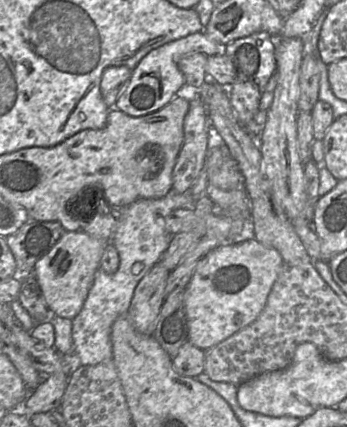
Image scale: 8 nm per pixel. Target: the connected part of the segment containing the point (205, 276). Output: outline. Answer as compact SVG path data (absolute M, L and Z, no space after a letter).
M252 237L212 251L197 265L185 288L188 341L205 351L251 325L263 312L282 267L280 253Z

